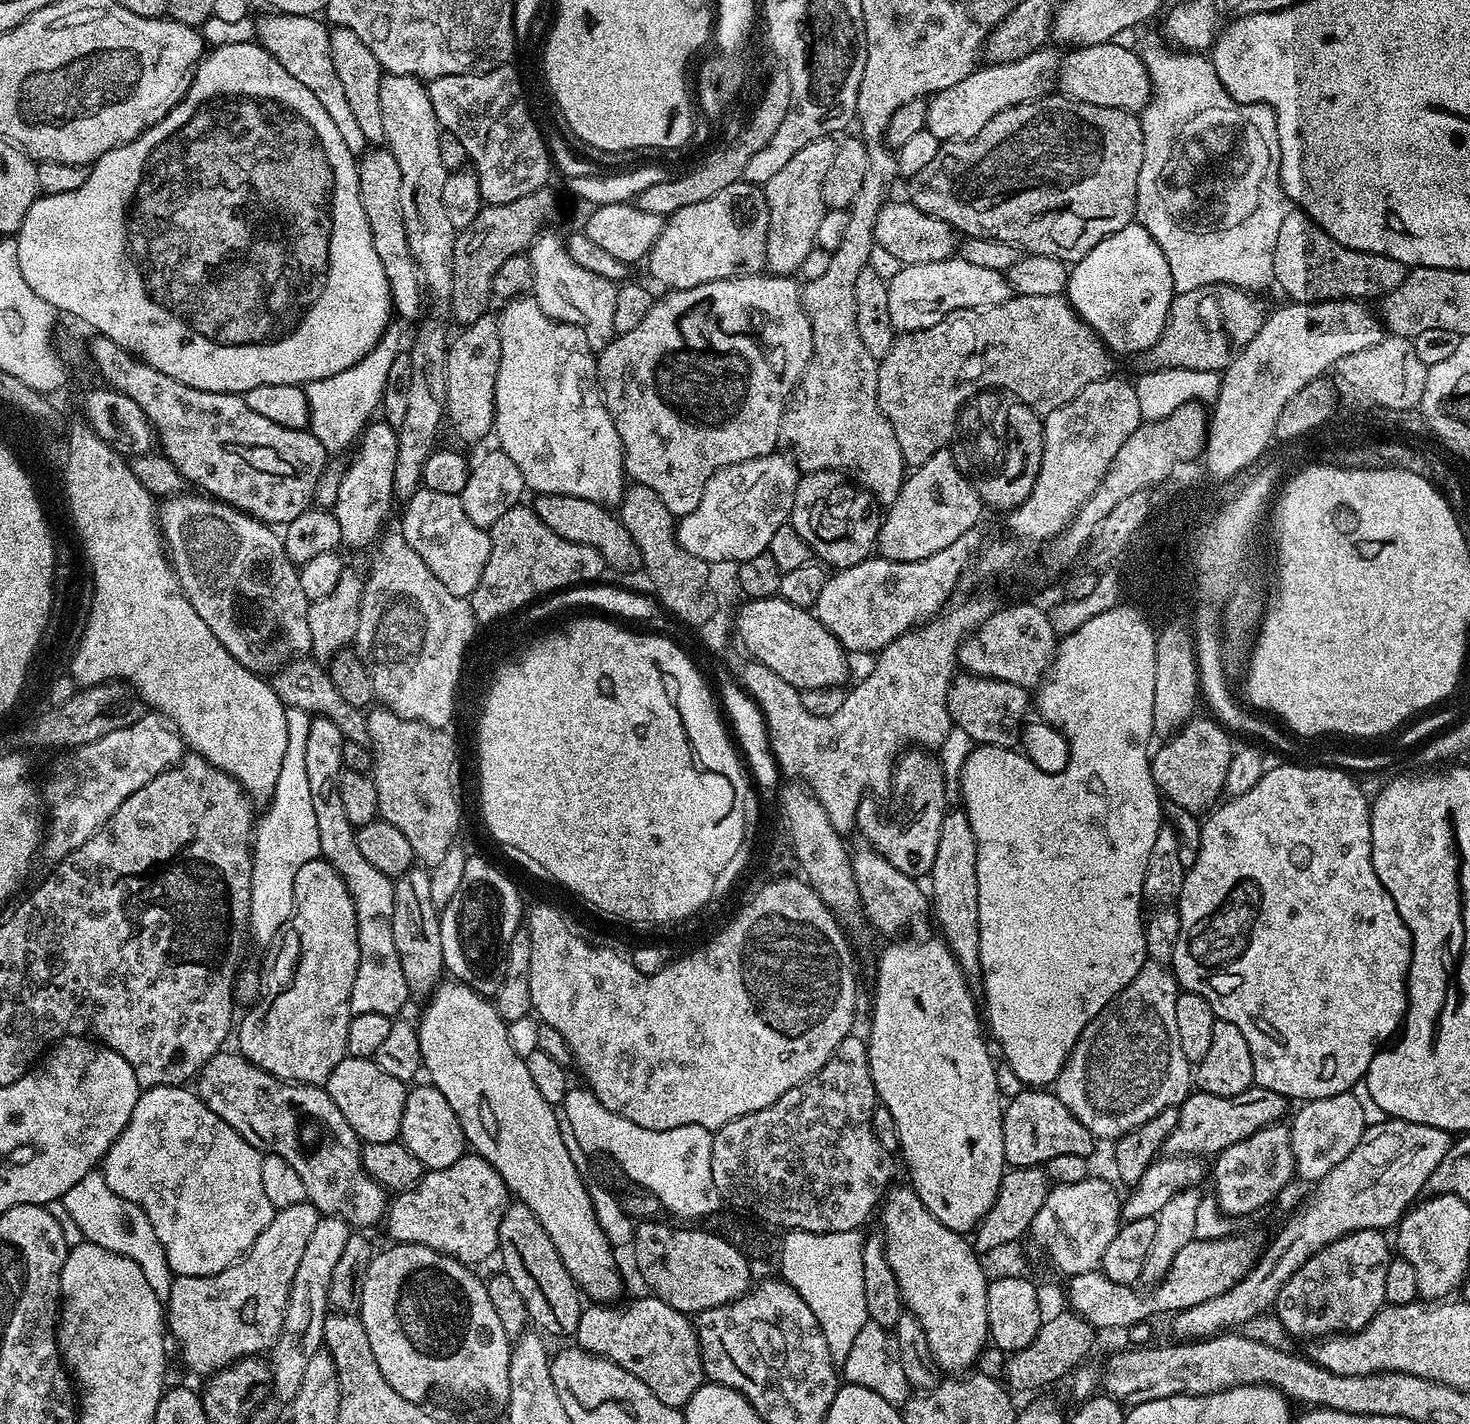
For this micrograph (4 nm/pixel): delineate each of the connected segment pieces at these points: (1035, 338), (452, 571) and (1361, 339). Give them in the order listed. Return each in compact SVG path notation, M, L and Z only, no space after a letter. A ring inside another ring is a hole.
M1014 294L1009 300L998 306L954 310L949 316L940 317L936 323L931 324L928 328L920 328L917 332L899 333L895 342L890 346L890 350L878 362L878 406L890 422L890 426L894 430L894 438L898 438L898 447L902 449L905 465L915 466L926 462L926 458L933 456L939 448L949 447L950 441L957 435L958 421L962 415L962 409L967 405L967 398L970 394L977 393L983 388L1003 390L1005 393L1014 394L1015 399L1019 400L1021 404L1030 406L1034 411L1041 414L1047 414L1058 410L1058 406L1070 402L1081 390L1090 386L1090 382L1098 382L1111 377L1113 375L1112 360L1114 361L1113 353L1109 352L1106 345L1100 341L1096 331L1081 320L1063 295L1030 294L1029 296L1018 296Z
M420 487L414 494L414 498L408 500L404 505L404 528L402 535L404 541L430 566L430 574L450 590L450 594L471 597L472 592L478 586L478 578L482 578L482 570L486 570L486 558L490 558L490 535L485 529L474 526L470 518L466 518L466 510L462 510L462 502L459 496L450 494L438 494L429 488Z
M1320 298L1317 304L1308 304L1309 302L1288 302L1285 308L1276 308L1265 315L1262 322L1262 330L1258 330L1258 334L1254 334L1254 338L1250 338L1250 342L1240 351L1238 358L1234 358L1234 362L1230 362L1230 366L1224 369L1220 377L1220 389L1216 395L1216 399L1210 408L1210 419L1208 421L1208 439L1204 442L1204 451L1202 453L1202 464L1206 469L1207 475L1213 476L1216 482L1223 482L1238 474L1246 466L1250 466L1260 455L1270 448L1276 435L1276 423L1278 422L1278 414L1282 414L1282 406L1286 406L1286 402L1290 402L1290 398L1294 398L1294 394L1298 394L1298 390L1302 390L1302 386L1306 386L1310 382L1321 379L1325 375L1324 372L1335 369L1336 363L1342 358L1346 358L1346 354L1358 354L1358 350L1370 350L1370 346L1378 346L1378 342L1382 342L1386 335L1386 329L1377 313L1372 312L1364 304L1359 304L1356 300L1328 300L1332 298Z

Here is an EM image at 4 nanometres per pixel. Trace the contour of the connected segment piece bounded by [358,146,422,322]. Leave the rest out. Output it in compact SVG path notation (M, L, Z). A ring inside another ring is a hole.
M372 146L359 157L358 167L362 210L366 210L366 218L370 222L370 238L374 238L374 251L382 261L382 270L386 270L392 307L397 317L409 322L415 321L421 315L422 281L410 254L410 246L406 242L404 215L400 209L402 174L398 171L398 162L394 162L394 154L387 147Z

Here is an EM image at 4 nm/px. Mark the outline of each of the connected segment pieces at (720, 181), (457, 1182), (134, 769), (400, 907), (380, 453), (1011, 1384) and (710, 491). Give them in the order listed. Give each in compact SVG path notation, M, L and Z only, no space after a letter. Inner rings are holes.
M782 70L773 71L770 87L768 87L768 97L764 103L760 104L760 113L757 113L755 120L752 121L752 127L744 132L741 143L736 144L736 147L731 148L731 151L727 151L726 154L719 154L710 162L703 162L696 166L696 176L689 176L685 171L678 175L677 180L669 178L655 183L650 189L644 190L636 196L634 199L636 207L646 210L646 214L658 214L667 218L673 216L678 210L682 210L682 206L694 206L694 202L702 202L706 198L718 194L718 190L737 183L741 179L746 162L750 162L750 158L754 158L754 154L758 154L758 150L762 150L762 146L770 138L774 138L778 126L782 126L782 121L786 119L791 105L790 78Z
M465 1154L454 1162L454 1166L434 1168L425 1171L420 1183L408 1192L402 1192L391 1197L386 1213L386 1225L391 1238L398 1244L421 1244L443 1256L454 1258L469 1266L477 1266L487 1256L495 1257L500 1247L500 1223L502 1214L510 1203L510 1193L506 1182L482 1157L475 1154Z
M146 714L142 718L138 718L138 722L134 722L130 726L126 726L122 730L114 730L110 734L106 734L106 738L98 738L98 742L90 742L81 748L71 749L70 754L61 755L64 757L49 770L48 781L45 782L44 788L42 784L42 804L46 809L46 831L42 836L42 856L45 856L48 860L52 860L51 862L59 862L74 850L78 850L78 846L82 846L82 842L89 840L107 822L110 814L114 814L114 810L118 810L118 806L122 806L122 802L126 802L126 798L130 798L130 794L134 794L134 790L142 790L142 786L146 786L146 782L150 782L150 778L162 774L167 768L175 768L184 759L185 755L186 745L184 739L172 727L171 723L159 714Z
M414 866L397 877L394 886L394 918L391 924L394 946L399 954L409 999L423 1003L435 992L446 970L442 958L440 912L431 901L429 871L425 867Z
M372 422L365 427L355 445L356 457L347 461L344 477L338 486L334 511L342 526L342 541L352 548L364 548L380 536L394 505L394 462L398 458L396 429L387 422Z
M1071 1310L1060 1312L1049 1320L1047 1317L1041 1323L1038 1334L1034 1334L1034 1342L1030 1342L1030 1346L1022 1346L1022 1350L1008 1356L1003 1383L1013 1393L1019 1394L1019 1392L1036 1392L1039 1388L1062 1379L1064 1375L1065 1379L1069 1373L1087 1361L1084 1359L1087 1358L1088 1351L1095 1346L1096 1336L1098 1336L1097 1329Z
M777 450L768 456L754 458L746 462L731 464L725 468L719 468L706 482L706 490L702 490L702 502L690 514L679 517L676 526L676 540L694 558L702 558L709 565L717 566L723 560L739 562L746 558L754 558L754 554L762 554L770 546L770 538L774 538L778 526L789 523L794 506L794 494L800 481L801 473L798 471L796 461L791 455Z

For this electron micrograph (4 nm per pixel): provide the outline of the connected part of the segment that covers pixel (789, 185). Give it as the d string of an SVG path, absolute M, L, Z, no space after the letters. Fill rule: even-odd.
M832 138L815 140L802 146L802 150L798 150L798 154L794 154L794 158L790 158L790 162L786 162L786 166L782 166L774 178L770 178L770 182L762 185L768 207L764 262L769 273L778 276L799 273L806 254L816 247L818 222L822 222L826 211L822 198L822 178L826 178L826 170L830 162L834 162L836 146L837 141Z

